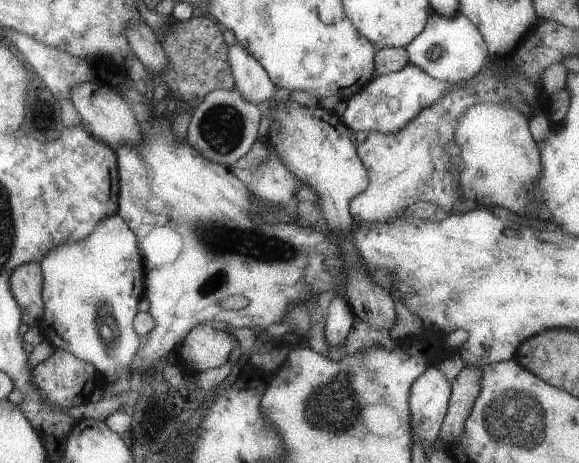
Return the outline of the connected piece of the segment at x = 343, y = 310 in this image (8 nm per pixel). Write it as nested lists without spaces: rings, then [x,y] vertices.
[[[336,296],[328,305],[328,315],[324,321],[324,335],[329,346],[342,346],[346,335],[356,321],[353,309],[347,299]]]

